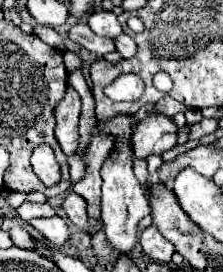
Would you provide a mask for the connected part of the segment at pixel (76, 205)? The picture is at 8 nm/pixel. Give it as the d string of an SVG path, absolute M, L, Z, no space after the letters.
M69 193L67 199L63 201L63 209L67 213L67 217L71 219L71 223L75 223L79 229L87 231L89 223L87 223L87 203L83 203L83 199L79 199L79 195Z

